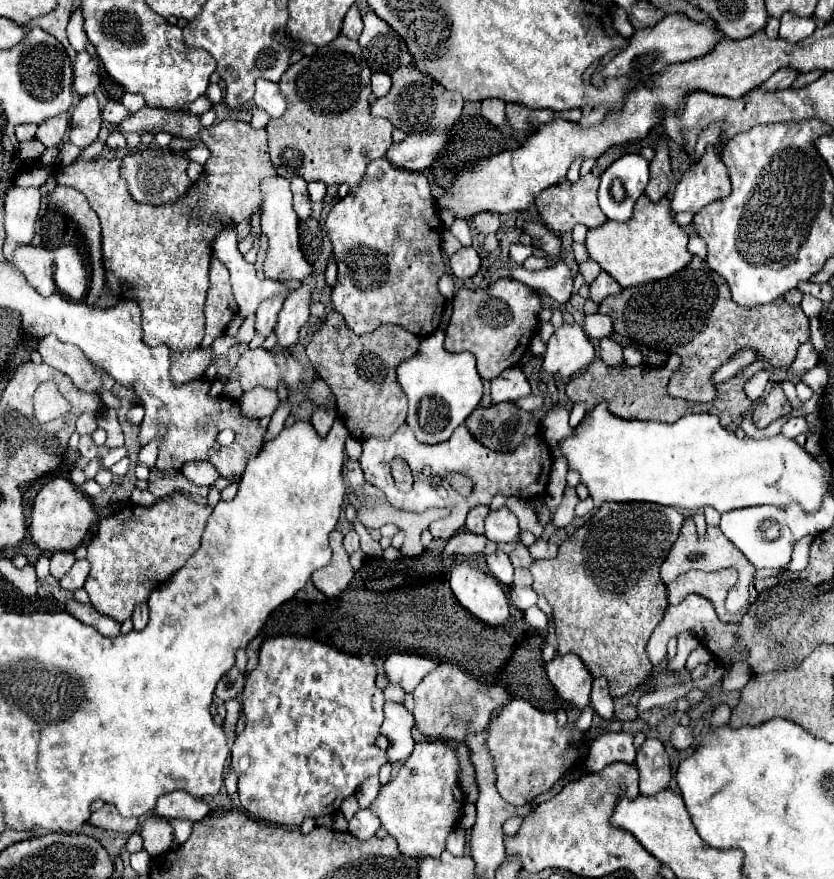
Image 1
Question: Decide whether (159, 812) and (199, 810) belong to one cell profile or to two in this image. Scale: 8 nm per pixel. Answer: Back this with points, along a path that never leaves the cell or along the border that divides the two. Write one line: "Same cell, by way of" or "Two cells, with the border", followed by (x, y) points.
Same cell, by way of (179, 806)

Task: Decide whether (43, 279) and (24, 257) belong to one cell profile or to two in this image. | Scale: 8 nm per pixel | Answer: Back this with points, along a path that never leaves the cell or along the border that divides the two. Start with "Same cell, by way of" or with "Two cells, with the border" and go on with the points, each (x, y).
Same cell, by way of (38, 265)

